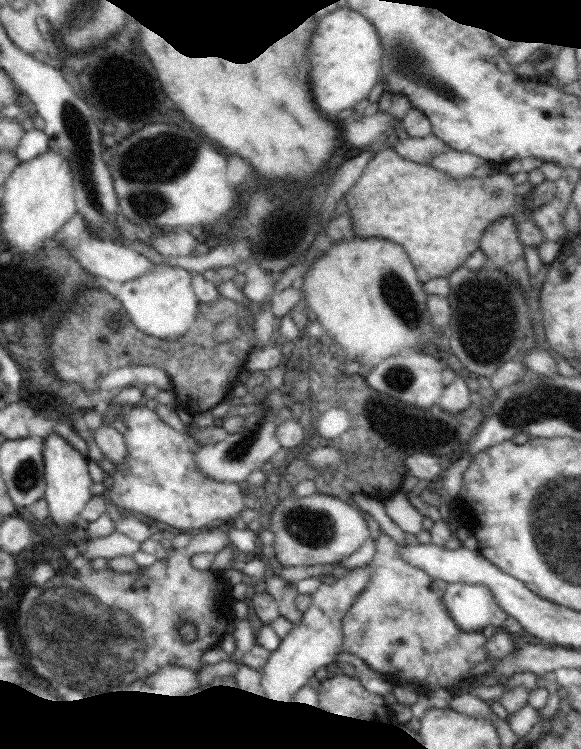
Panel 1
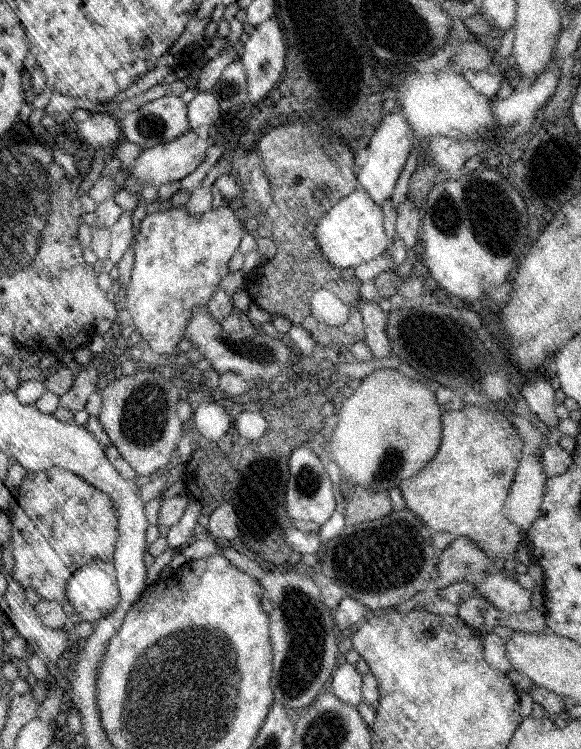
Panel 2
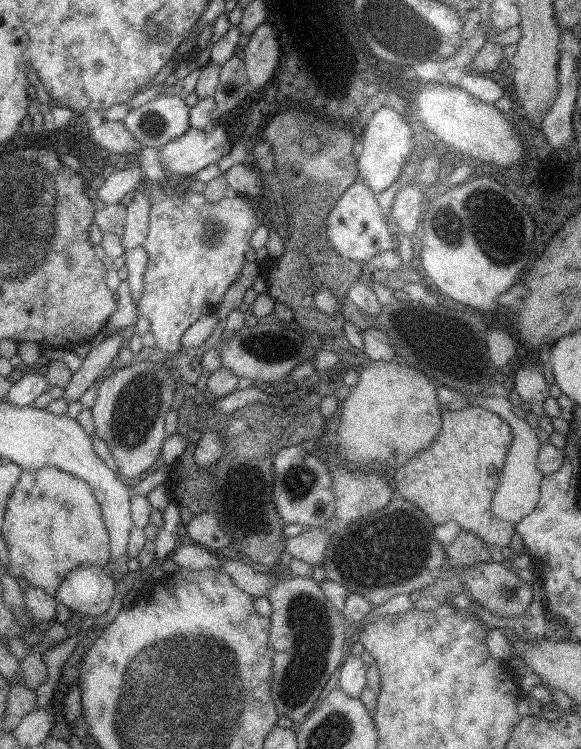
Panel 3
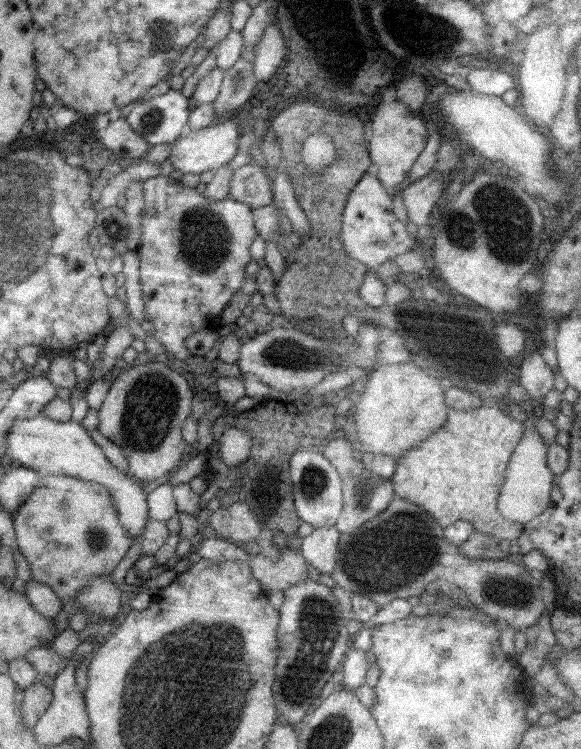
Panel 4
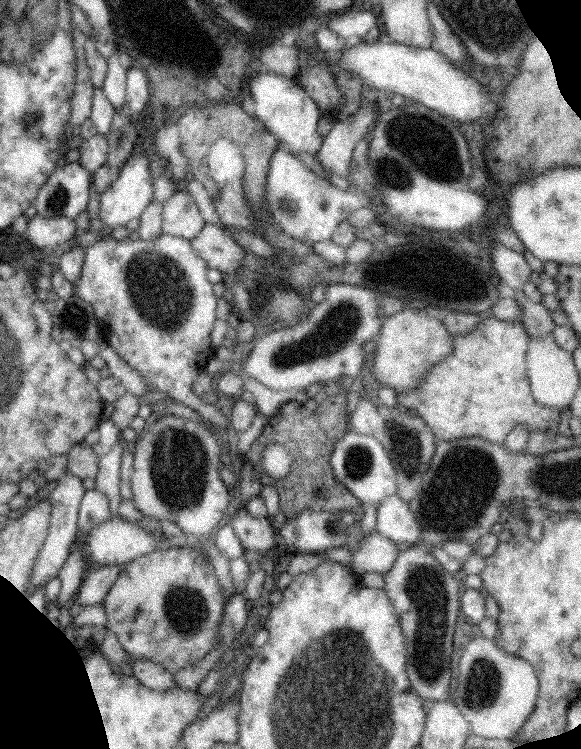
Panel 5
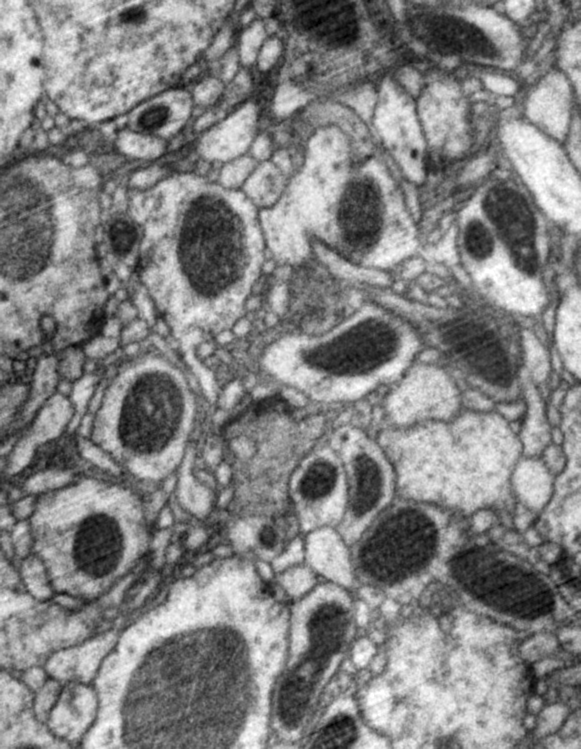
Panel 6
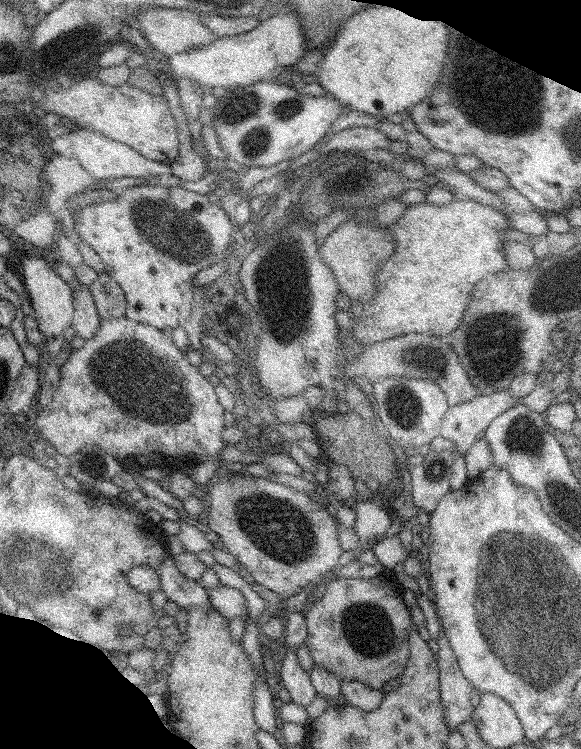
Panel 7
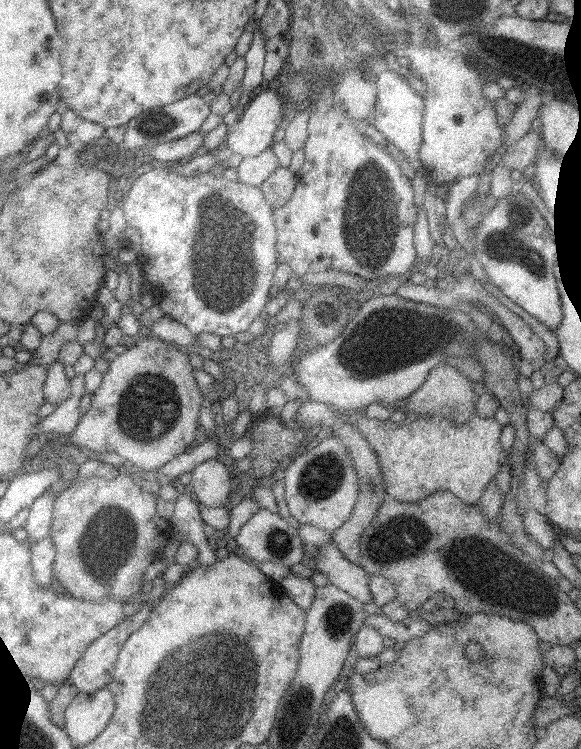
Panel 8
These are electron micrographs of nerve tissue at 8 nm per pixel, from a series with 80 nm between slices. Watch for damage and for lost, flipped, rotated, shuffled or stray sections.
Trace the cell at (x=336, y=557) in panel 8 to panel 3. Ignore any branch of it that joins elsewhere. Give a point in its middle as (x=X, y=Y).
(x=310, y=545)

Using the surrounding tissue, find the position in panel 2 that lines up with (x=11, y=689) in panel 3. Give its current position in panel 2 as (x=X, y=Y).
(x=18, y=694)

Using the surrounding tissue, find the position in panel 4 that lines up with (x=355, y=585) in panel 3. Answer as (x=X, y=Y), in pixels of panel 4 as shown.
(x=355, y=588)

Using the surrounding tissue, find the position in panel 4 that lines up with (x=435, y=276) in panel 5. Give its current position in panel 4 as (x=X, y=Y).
(x=463, y=346)

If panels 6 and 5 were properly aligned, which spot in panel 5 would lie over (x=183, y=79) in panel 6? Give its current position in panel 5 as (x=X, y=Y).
(x=68, y=152)

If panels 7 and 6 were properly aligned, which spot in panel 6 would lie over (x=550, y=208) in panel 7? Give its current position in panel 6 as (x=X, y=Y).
(x=548, y=520)

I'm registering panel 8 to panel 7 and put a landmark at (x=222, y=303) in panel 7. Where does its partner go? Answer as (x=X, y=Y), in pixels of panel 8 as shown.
(x=331, y=296)

